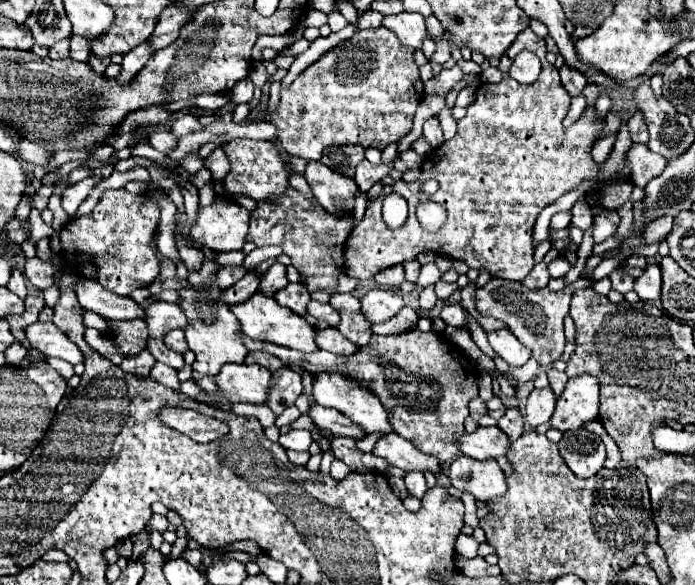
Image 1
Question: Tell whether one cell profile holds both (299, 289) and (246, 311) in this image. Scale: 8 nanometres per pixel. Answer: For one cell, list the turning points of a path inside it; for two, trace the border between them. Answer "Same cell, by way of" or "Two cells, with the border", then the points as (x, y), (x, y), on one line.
Two cells, with the border (273, 297), (281, 306), (286, 306), (286, 309), (291, 309), (295, 314), (304, 317)

